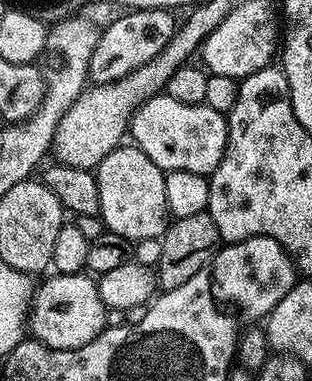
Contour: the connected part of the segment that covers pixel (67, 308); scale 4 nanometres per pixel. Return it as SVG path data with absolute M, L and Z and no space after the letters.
M84 272L53 273L51 277L45 277L45 282L35 287L26 321L31 337L55 350L73 350L82 348L82 344L90 344L90 340L104 331L109 321L107 318L110 317L97 279Z

